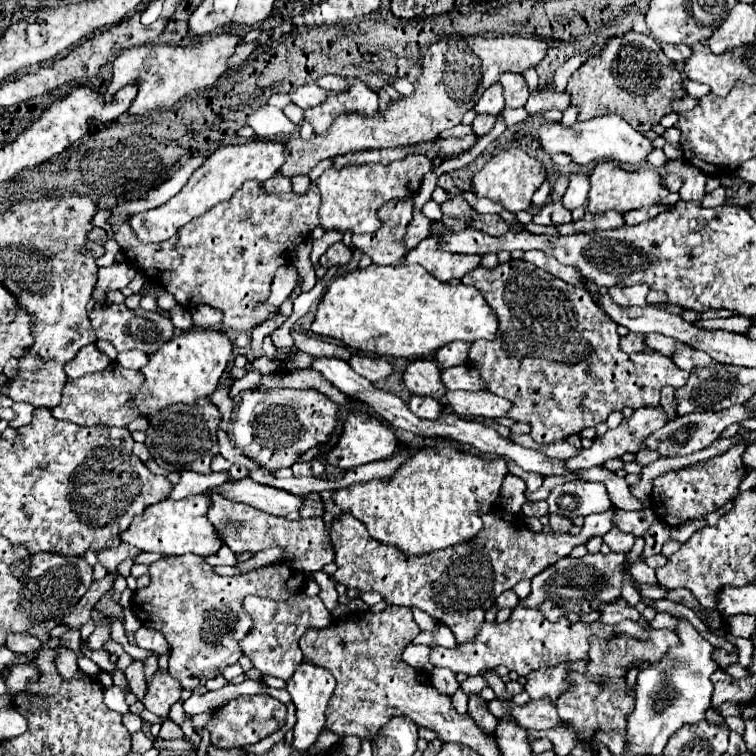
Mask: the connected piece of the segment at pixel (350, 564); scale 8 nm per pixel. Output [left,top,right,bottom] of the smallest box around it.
[330,508,616,642]

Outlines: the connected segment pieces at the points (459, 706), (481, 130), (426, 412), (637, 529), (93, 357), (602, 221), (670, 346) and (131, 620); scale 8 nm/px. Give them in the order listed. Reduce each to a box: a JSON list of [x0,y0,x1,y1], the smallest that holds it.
[[452,688,468,712],[472,114,496,136],[408,396,442,420],[614,508,656,536],[64,342,110,378],[558,212,624,234],[646,334,682,356],[123,608,142,633]]

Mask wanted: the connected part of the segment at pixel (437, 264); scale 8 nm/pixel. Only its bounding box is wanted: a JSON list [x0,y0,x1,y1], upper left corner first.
[402,236,480,282]

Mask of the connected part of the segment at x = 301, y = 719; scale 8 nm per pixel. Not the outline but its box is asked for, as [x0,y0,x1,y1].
[286,662,336,754]

